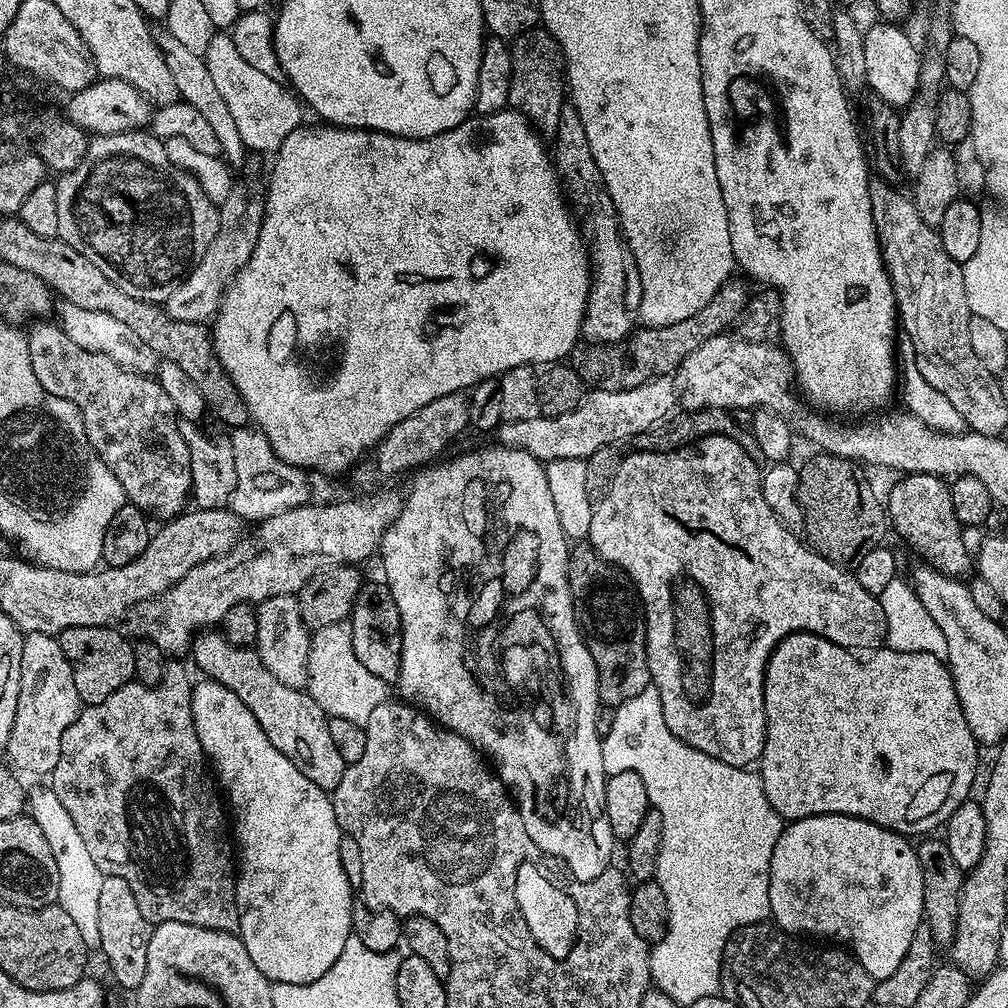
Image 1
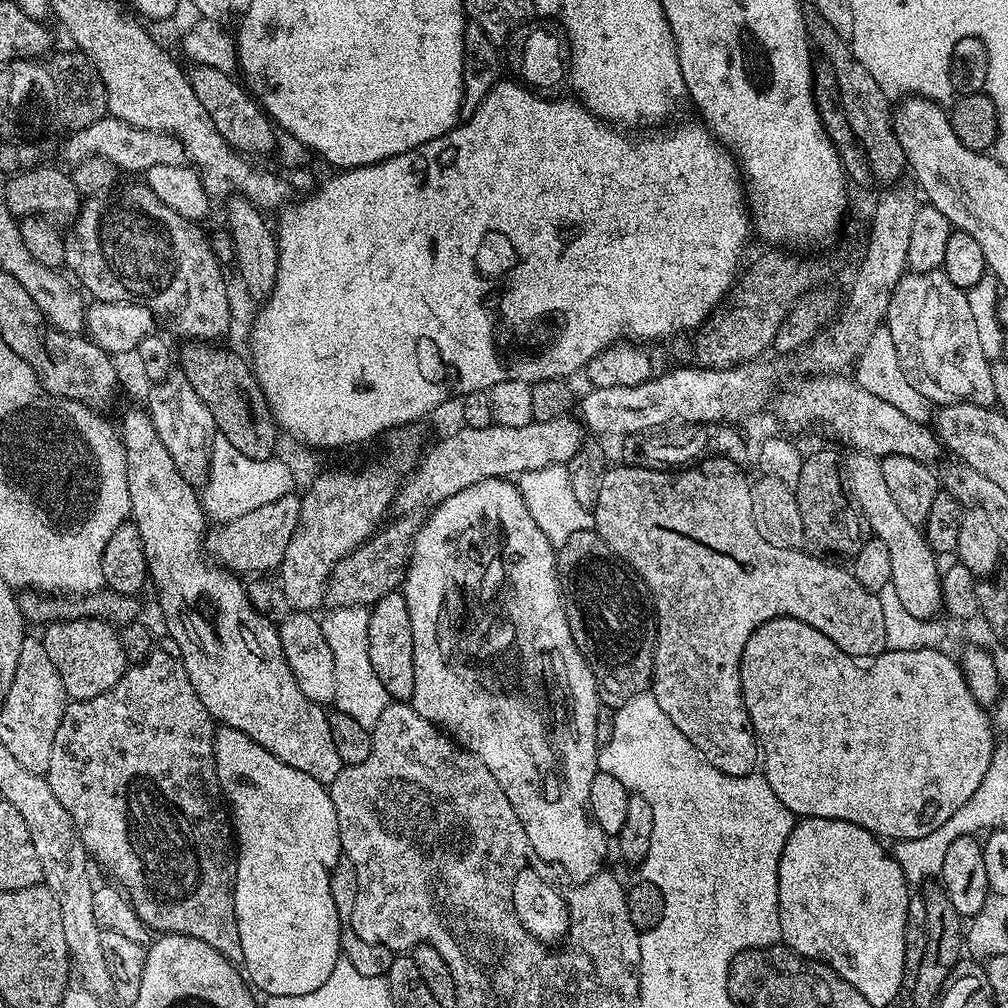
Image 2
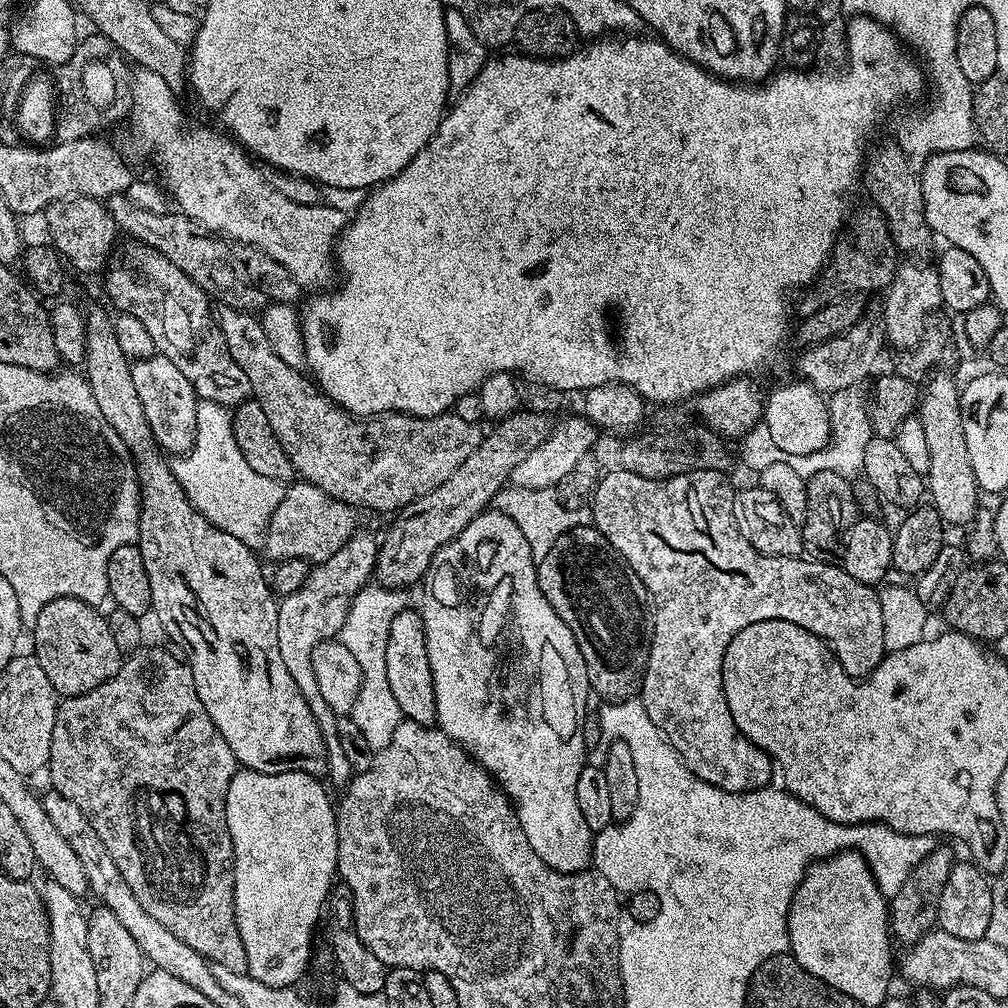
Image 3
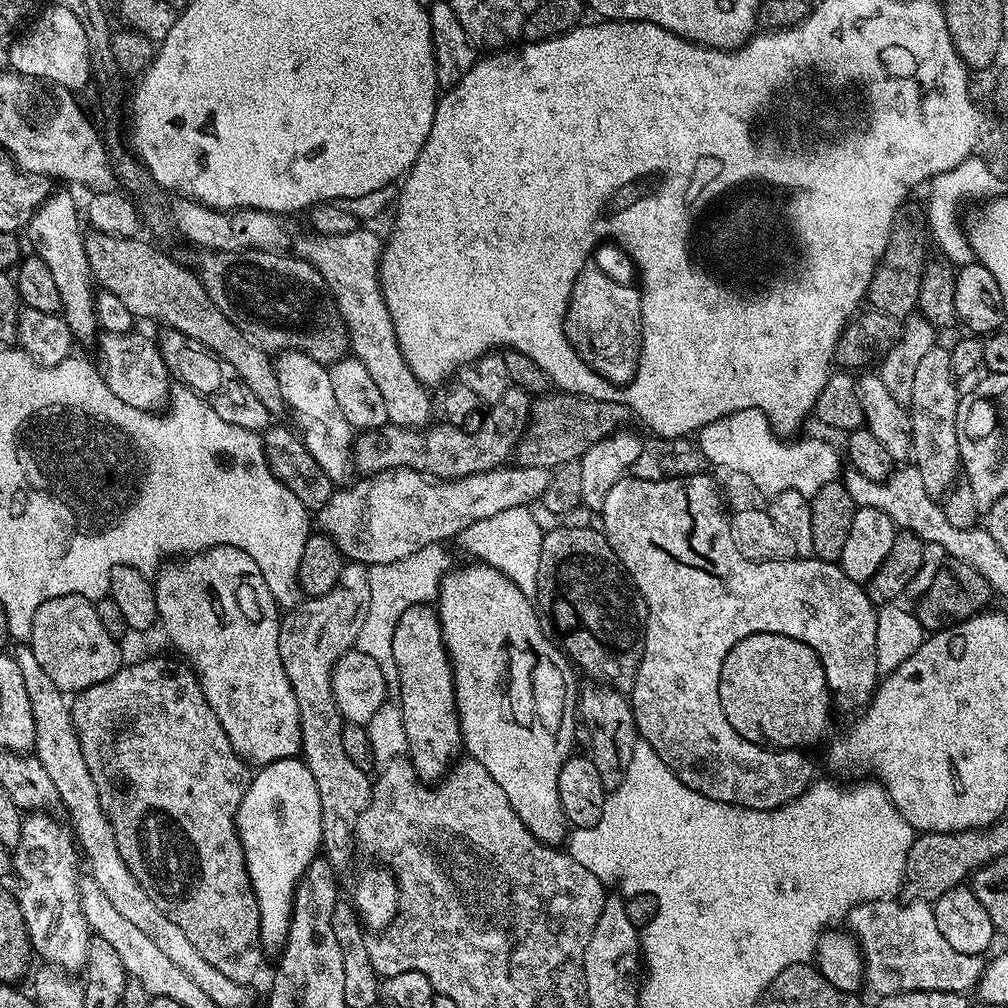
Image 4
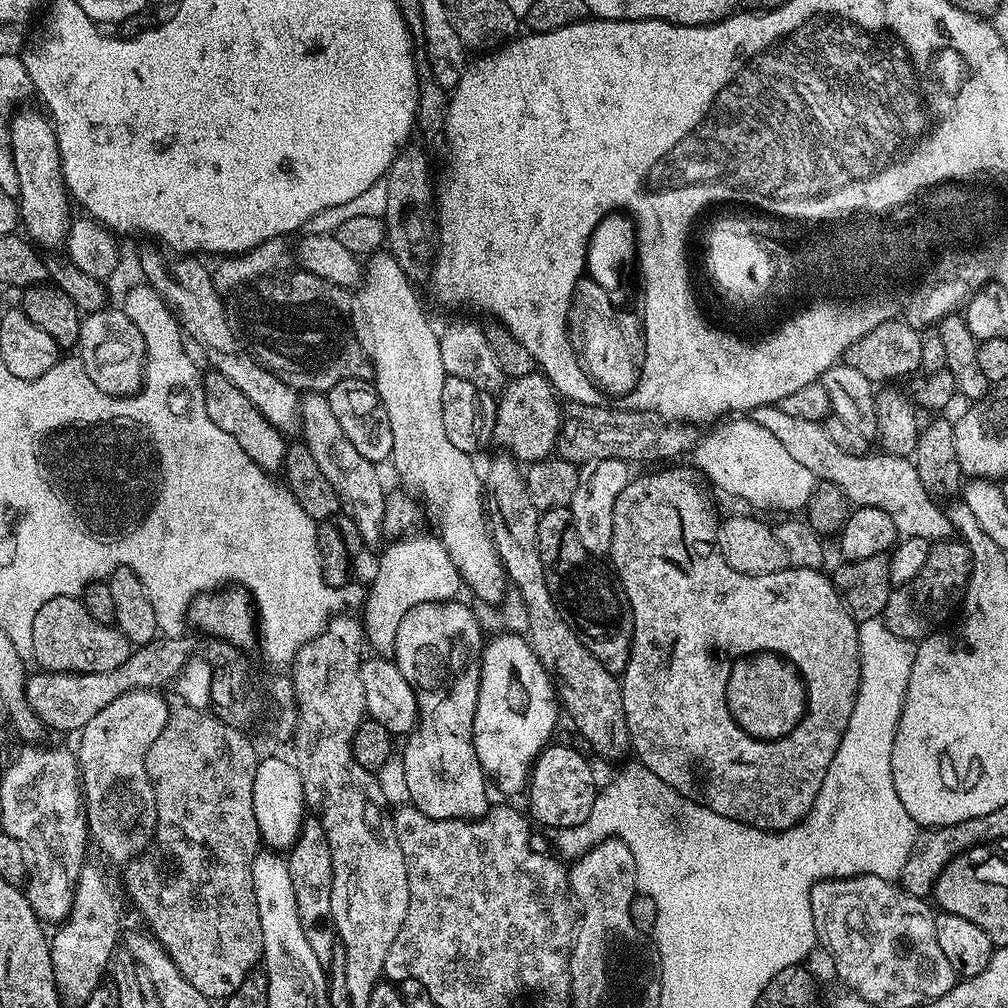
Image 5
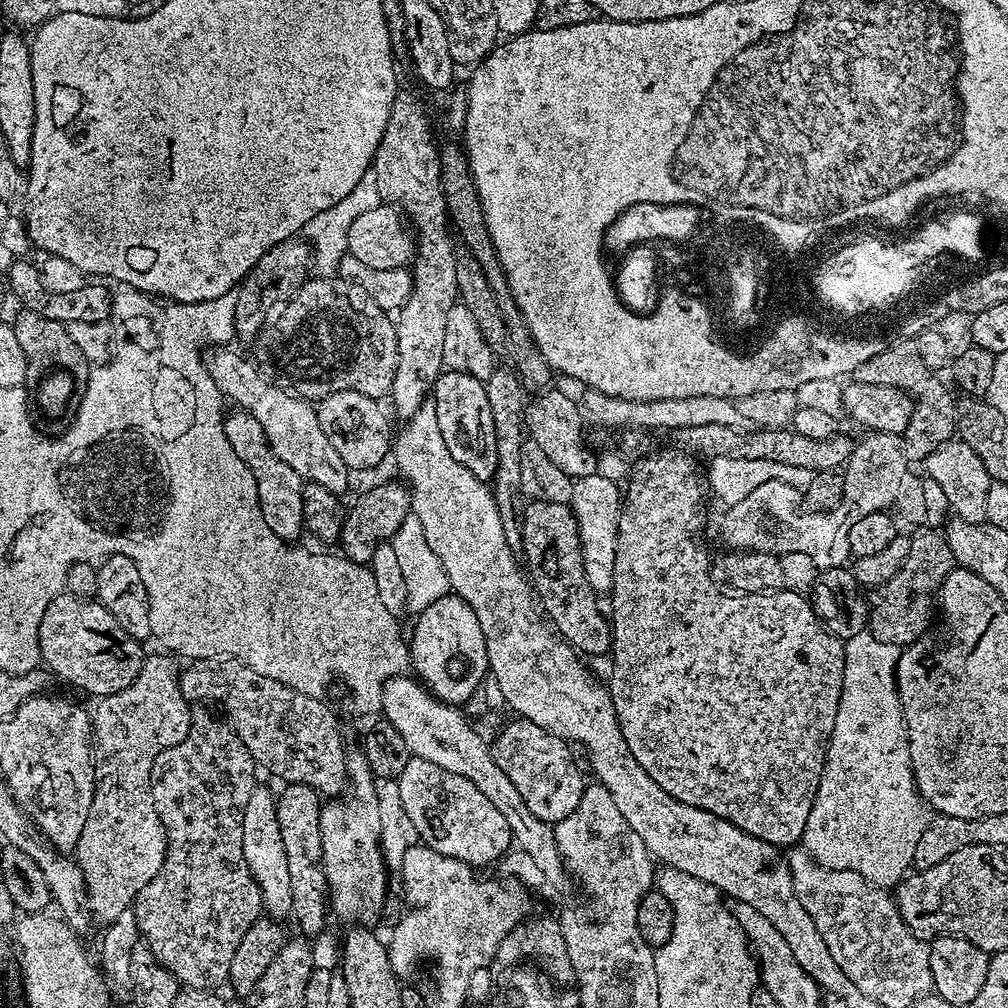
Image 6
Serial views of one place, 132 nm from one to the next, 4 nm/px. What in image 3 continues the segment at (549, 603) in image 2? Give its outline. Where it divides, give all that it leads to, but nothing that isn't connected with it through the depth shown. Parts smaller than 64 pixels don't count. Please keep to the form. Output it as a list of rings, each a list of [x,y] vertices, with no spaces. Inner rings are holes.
[[[485,510],[480,512],[475,518],[472,519],[470,524],[449,544],[443,544],[441,548],[434,554],[434,558],[430,562],[427,573],[422,581],[423,587],[428,587],[428,597],[425,598],[421,604],[418,604],[418,611],[420,617],[424,619],[424,646],[426,658],[428,659],[429,672],[432,675],[432,686],[434,696],[434,706],[436,707],[436,724],[440,731],[445,732],[456,744],[459,744],[465,752],[468,753],[472,759],[477,760],[478,763],[493,776],[496,783],[504,790],[505,796],[508,797],[513,808],[516,809],[516,817],[522,826],[522,830],[526,834],[526,842],[534,850],[534,854],[556,872],[582,872],[585,871],[592,863],[592,842],[594,833],[592,829],[586,826],[586,818],[582,818],[582,810],[578,810],[578,802],[576,801],[576,779],[580,773],[580,769],[585,767],[586,760],[584,760],[584,707],[588,704],[588,696],[590,697],[590,685],[588,682],[588,675],[586,674],[586,666],[582,654],[578,650],[578,642],[574,638],[574,634],[570,634],[570,630],[562,623],[556,612],[550,606],[550,602],[546,602],[546,598],[542,594],[540,584],[536,580],[536,566],[537,561],[532,558],[532,551],[526,542],[526,538],[522,534],[522,530],[518,530],[518,526],[511,520],[505,512],[497,512],[495,510]]]

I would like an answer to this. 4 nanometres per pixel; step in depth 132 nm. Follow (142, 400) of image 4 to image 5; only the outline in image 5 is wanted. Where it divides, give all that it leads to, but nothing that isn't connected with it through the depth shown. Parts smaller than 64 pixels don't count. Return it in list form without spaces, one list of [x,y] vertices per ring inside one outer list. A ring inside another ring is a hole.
[[[105,306],[101,312],[87,313],[80,322],[80,339],[78,341],[78,359],[84,363],[90,382],[111,396],[134,396],[140,391],[144,382],[144,333],[141,325],[136,324],[124,312],[113,306]]]

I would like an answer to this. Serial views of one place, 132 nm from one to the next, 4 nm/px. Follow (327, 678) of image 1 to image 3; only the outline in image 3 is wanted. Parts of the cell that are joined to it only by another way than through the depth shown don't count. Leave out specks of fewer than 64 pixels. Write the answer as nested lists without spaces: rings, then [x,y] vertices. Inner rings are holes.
[[[369,586],[362,589],[348,608],[338,637],[340,644],[350,650],[354,662],[358,662],[360,689],[350,715],[374,754],[390,744],[390,738],[394,736],[394,730],[398,730],[402,719],[398,702],[394,702],[390,682],[386,679],[386,638],[390,622],[394,622],[396,615],[406,606],[404,596],[399,588]]]

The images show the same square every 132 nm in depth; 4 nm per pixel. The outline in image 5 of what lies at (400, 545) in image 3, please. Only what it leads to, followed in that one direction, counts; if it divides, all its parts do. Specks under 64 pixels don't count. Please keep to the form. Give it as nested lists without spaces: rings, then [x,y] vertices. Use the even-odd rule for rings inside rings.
[[[569,403],[560,425],[560,437],[556,439],[556,452],[559,459],[569,460],[577,466],[602,458],[614,458],[625,462],[633,462],[632,460],[672,462],[675,461],[672,460],[675,456],[687,457],[701,437],[701,429],[697,425],[683,424],[680,420],[664,420],[654,412],[631,412],[625,408],[603,408],[589,404]]]

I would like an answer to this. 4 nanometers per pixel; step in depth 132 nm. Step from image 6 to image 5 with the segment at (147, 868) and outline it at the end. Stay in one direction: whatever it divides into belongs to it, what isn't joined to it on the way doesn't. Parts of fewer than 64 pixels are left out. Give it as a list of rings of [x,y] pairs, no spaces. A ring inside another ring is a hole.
[[[134,689],[126,694],[122,694],[121,697],[114,698],[108,706],[103,707],[98,714],[94,715],[94,718],[88,722],[84,728],[78,732],[80,737],[80,748],[75,749],[76,759],[80,765],[80,775],[82,777],[82,791],[86,797],[86,815],[88,817],[88,831],[91,839],[96,840],[104,847],[104,852],[108,856],[113,856],[116,860],[121,862],[127,861],[129,858],[135,857],[137,854],[143,853],[145,849],[151,845],[153,836],[156,835],[156,799],[154,798],[154,790],[152,789],[152,783],[150,778],[146,774],[144,769],[144,763],[146,762],[146,754],[150,750],[150,746],[154,742],[154,738],[158,738],[158,734],[162,734],[162,730],[166,726],[168,721],[168,714],[170,711],[170,704],[160,697],[161,693],[153,689]],[[85,866],[80,871],[70,914],[53,932],[56,933],[51,933],[48,949],[54,966],[56,987],[67,1003],[69,1000],[76,1006],[83,1006],[105,979],[108,961],[112,959],[121,935],[120,900],[111,882],[98,869]]]

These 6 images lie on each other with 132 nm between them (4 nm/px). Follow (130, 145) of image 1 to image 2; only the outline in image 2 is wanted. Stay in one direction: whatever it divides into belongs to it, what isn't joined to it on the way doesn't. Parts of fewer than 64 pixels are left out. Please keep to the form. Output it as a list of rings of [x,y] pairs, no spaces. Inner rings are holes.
[[[140,182],[136,184],[128,192],[128,212],[88,212],[81,211],[71,225],[70,234],[64,236],[64,262],[67,271],[78,281],[79,287],[83,289],[93,301],[97,300],[125,300],[127,304],[144,304],[157,317],[165,316],[168,324],[183,339],[188,342],[216,342],[219,336],[224,336],[228,332],[228,323],[232,320],[232,308],[228,305],[228,288],[224,285],[224,276],[220,273],[220,264],[216,261],[216,256],[212,253],[212,248],[208,245],[208,240],[204,237],[204,232],[200,229],[199,223],[182,218],[182,214],[178,214],[174,210],[170,210],[170,206],[166,206],[166,202],[162,202],[154,194],[154,190],[150,190],[147,183]]]

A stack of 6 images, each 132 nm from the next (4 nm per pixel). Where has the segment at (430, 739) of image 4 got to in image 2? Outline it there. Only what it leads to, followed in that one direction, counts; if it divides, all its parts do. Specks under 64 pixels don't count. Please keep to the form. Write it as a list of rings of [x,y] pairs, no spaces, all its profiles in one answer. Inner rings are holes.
[[[403,591],[388,592],[380,601],[371,605],[368,617],[370,666],[374,666],[378,682],[386,686],[386,694],[393,701],[411,701],[414,694],[414,634],[410,626],[410,610],[406,606]]]

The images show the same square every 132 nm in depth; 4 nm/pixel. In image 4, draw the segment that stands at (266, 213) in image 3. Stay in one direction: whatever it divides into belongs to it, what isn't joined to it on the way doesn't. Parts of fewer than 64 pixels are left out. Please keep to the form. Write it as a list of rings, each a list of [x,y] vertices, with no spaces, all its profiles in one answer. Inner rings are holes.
[[[358,226],[350,234],[334,234],[333,236],[308,234],[304,240],[302,259],[310,262],[314,266],[314,270],[318,270],[318,274],[322,274],[322,278],[328,283],[330,294],[338,306],[344,325],[348,328],[351,355],[360,360],[366,366],[366,372],[370,374],[370,378],[374,378],[374,386],[378,386],[378,394],[382,394],[382,402],[386,406],[389,421],[402,428],[420,430],[433,419],[433,417],[431,418],[432,396],[428,393],[431,391],[414,374],[414,370],[410,370],[410,366],[398,346],[394,322],[390,318],[390,310],[386,306],[384,295],[380,289],[381,251],[381,237],[376,237],[368,229],[368,226]]]

